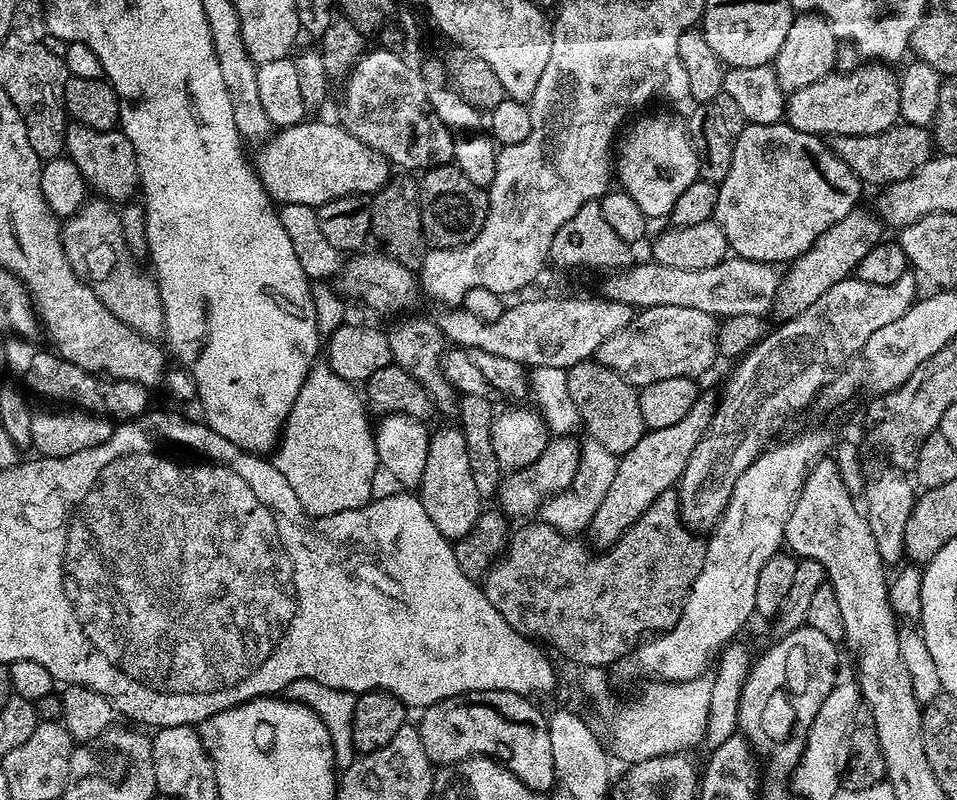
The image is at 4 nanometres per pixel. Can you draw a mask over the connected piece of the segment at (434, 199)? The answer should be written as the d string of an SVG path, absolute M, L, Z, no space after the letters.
M455 163L429 168L419 181L420 209L424 239L432 248L457 248L469 244L482 230L488 213L488 194L478 187Z

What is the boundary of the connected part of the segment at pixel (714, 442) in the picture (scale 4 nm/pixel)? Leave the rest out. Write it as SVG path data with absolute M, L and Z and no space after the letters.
M906 271L898 282L893 282L886 286L874 285L871 282L860 281L857 278L849 278L838 282L834 286L830 286L830 290L826 290L826 294L822 294L822 298L818 298L818 302L814 302L814 306L810 306L806 310L802 310L802 314L798 314L793 320L786 320L777 323L776 329L769 331L760 339L749 352L744 353L739 357L736 369L732 372L732 377L728 380L728 385L724 388L724 393L719 393L716 401L716 413L712 416L710 426L706 430L706 434L702 438L702 442L698 442L698 446L694 446L694 454L690 454L690 462L686 462L686 470L682 474L678 485L678 495L680 497L680 518L697 534L711 533L718 521L720 521L721 514L726 510L726 506L730 502L730 494L734 494L734 482L738 482L738 478L742 478L742 470L746 470L746 466L750 466L750 462L754 462L760 456L760 453L765 448L769 447L772 436L772 431L787 418L791 412L796 412L799 408L804 408L807 404L811 405L819 396L820 392L825 388L831 380L836 379L837 370L843 369L845 365L856 359L859 356L862 346L866 342L866 338L870 338L870 334L875 334L877 330L882 330L882 326L886 326L890 322L895 322L897 318L902 318L902 314L906 314L906 310L910 310L910 306L916 303L918 293L916 293L917 277L911 271Z

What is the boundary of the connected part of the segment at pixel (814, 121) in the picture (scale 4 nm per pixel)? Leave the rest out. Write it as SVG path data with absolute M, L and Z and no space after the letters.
M864 62L853 72L833 71L832 75L791 93L786 100L786 122L794 130L821 138L878 134L900 120L899 93L900 82L895 71L892 73L887 67Z

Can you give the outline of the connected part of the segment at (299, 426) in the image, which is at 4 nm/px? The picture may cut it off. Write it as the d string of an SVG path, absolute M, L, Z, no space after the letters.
M291 409L274 449L274 463L278 474L290 482L290 490L294 490L298 502L302 502L309 516L333 516L342 514L342 510L362 508L372 500L370 485L374 479L374 470L380 467L373 421L296 422L296 412Z

